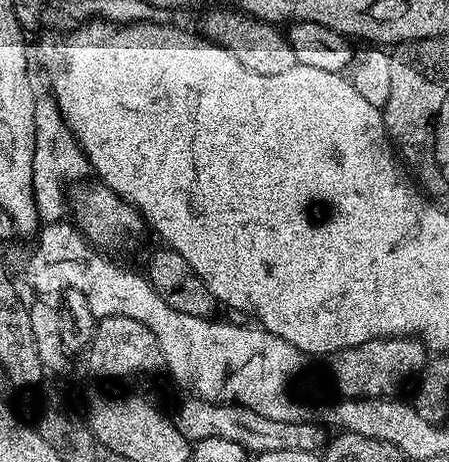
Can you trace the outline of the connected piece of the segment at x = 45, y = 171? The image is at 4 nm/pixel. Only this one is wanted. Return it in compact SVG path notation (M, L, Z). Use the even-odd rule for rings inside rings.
M44 104L36 107L36 143L34 144L34 200L38 204L38 216L41 223L55 224L65 217L70 210L70 194L64 189L68 182L79 183L90 174L88 157L78 140L72 135L68 121L56 109L55 105Z

